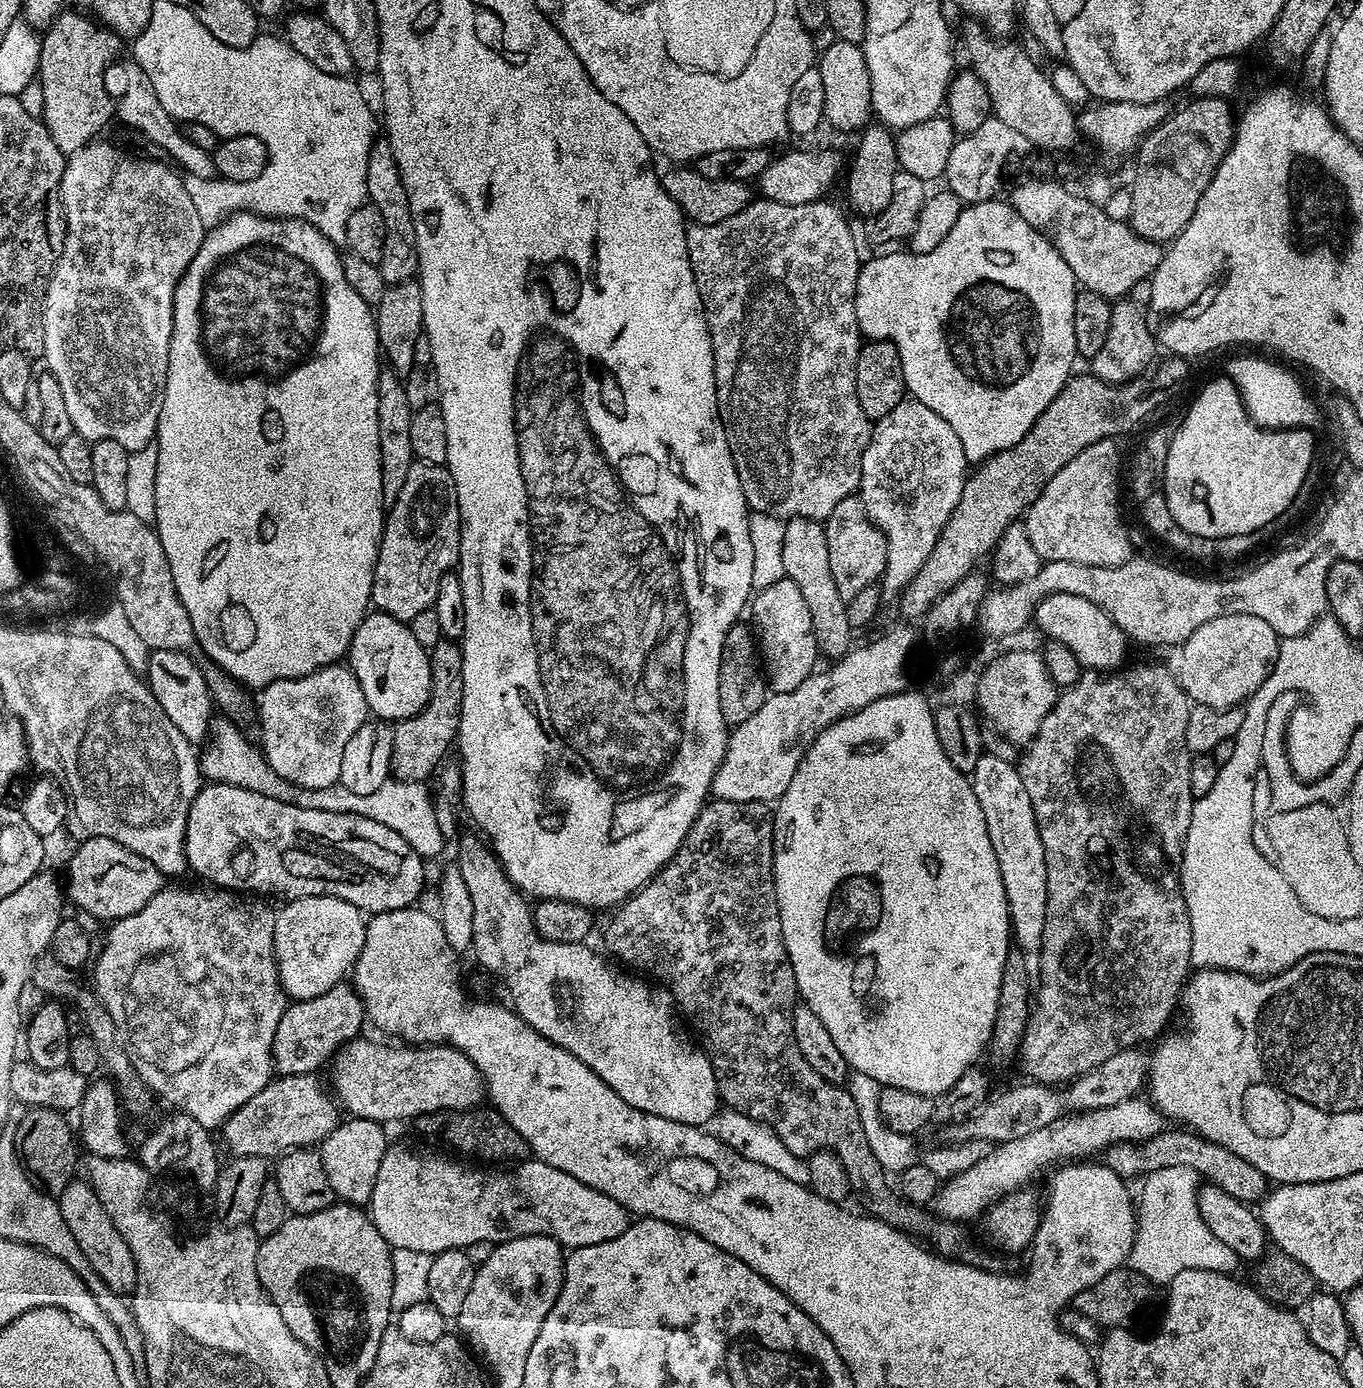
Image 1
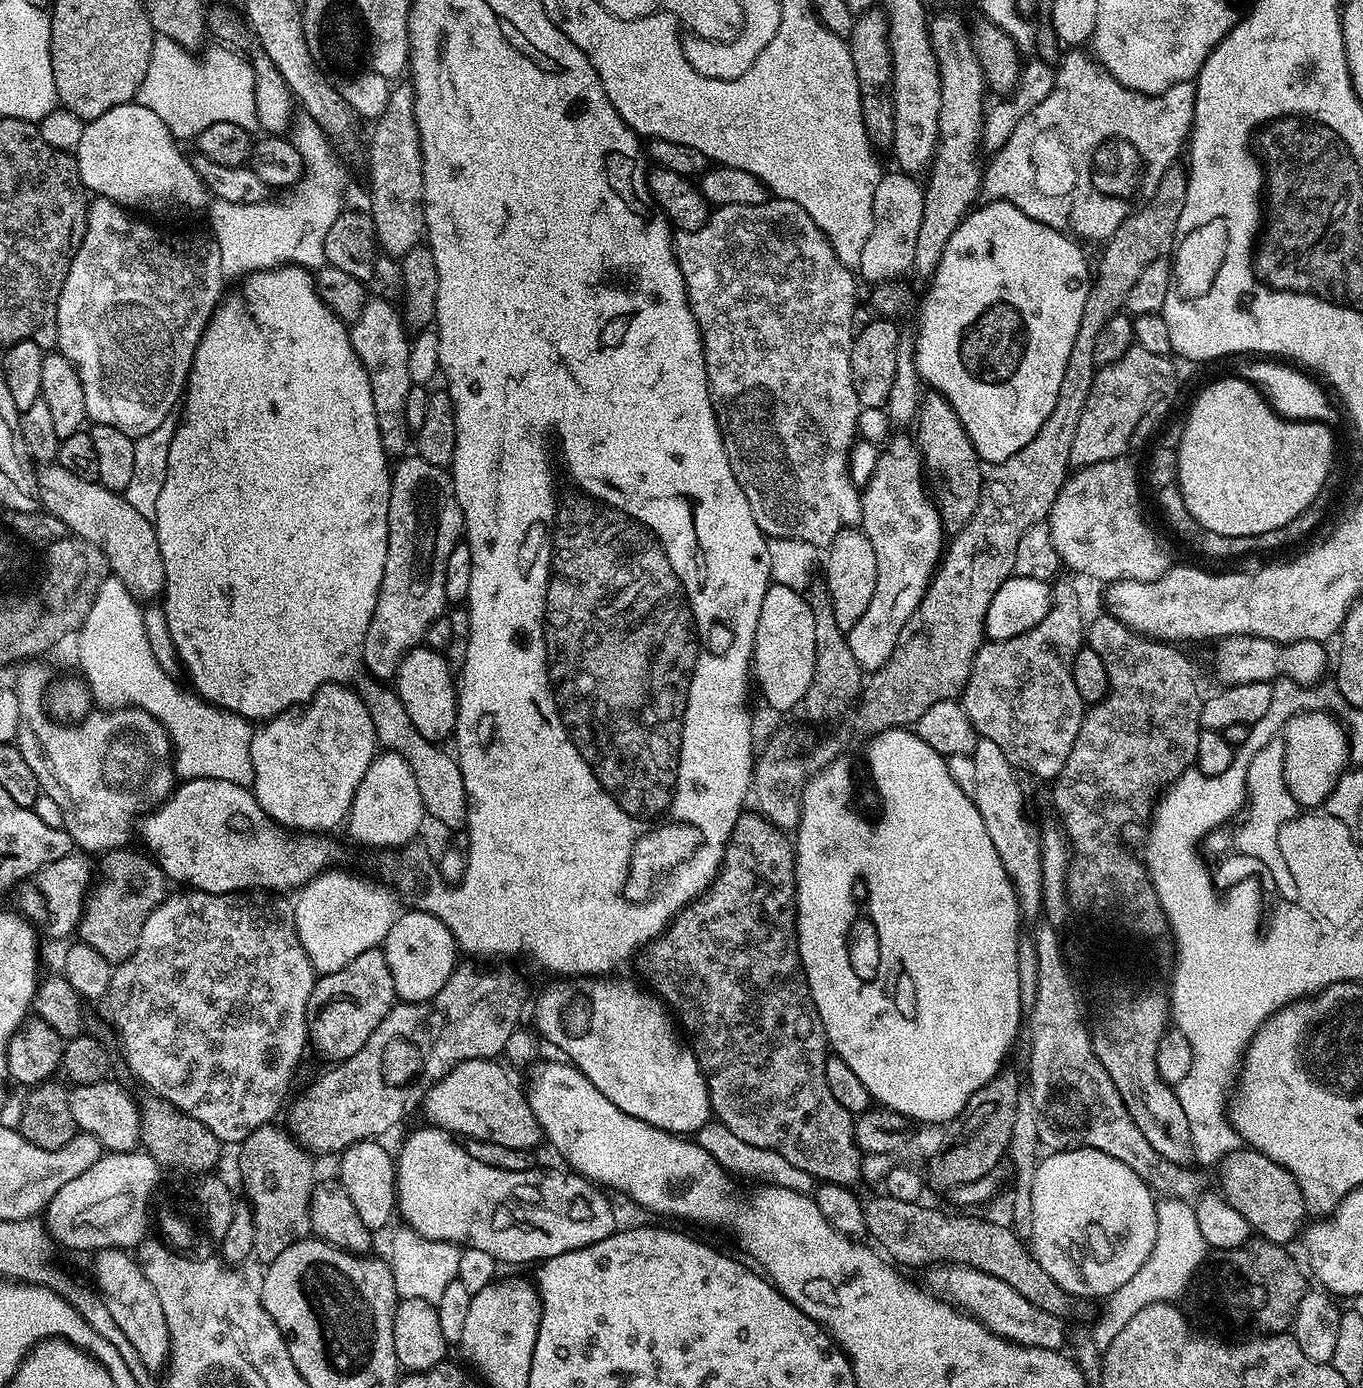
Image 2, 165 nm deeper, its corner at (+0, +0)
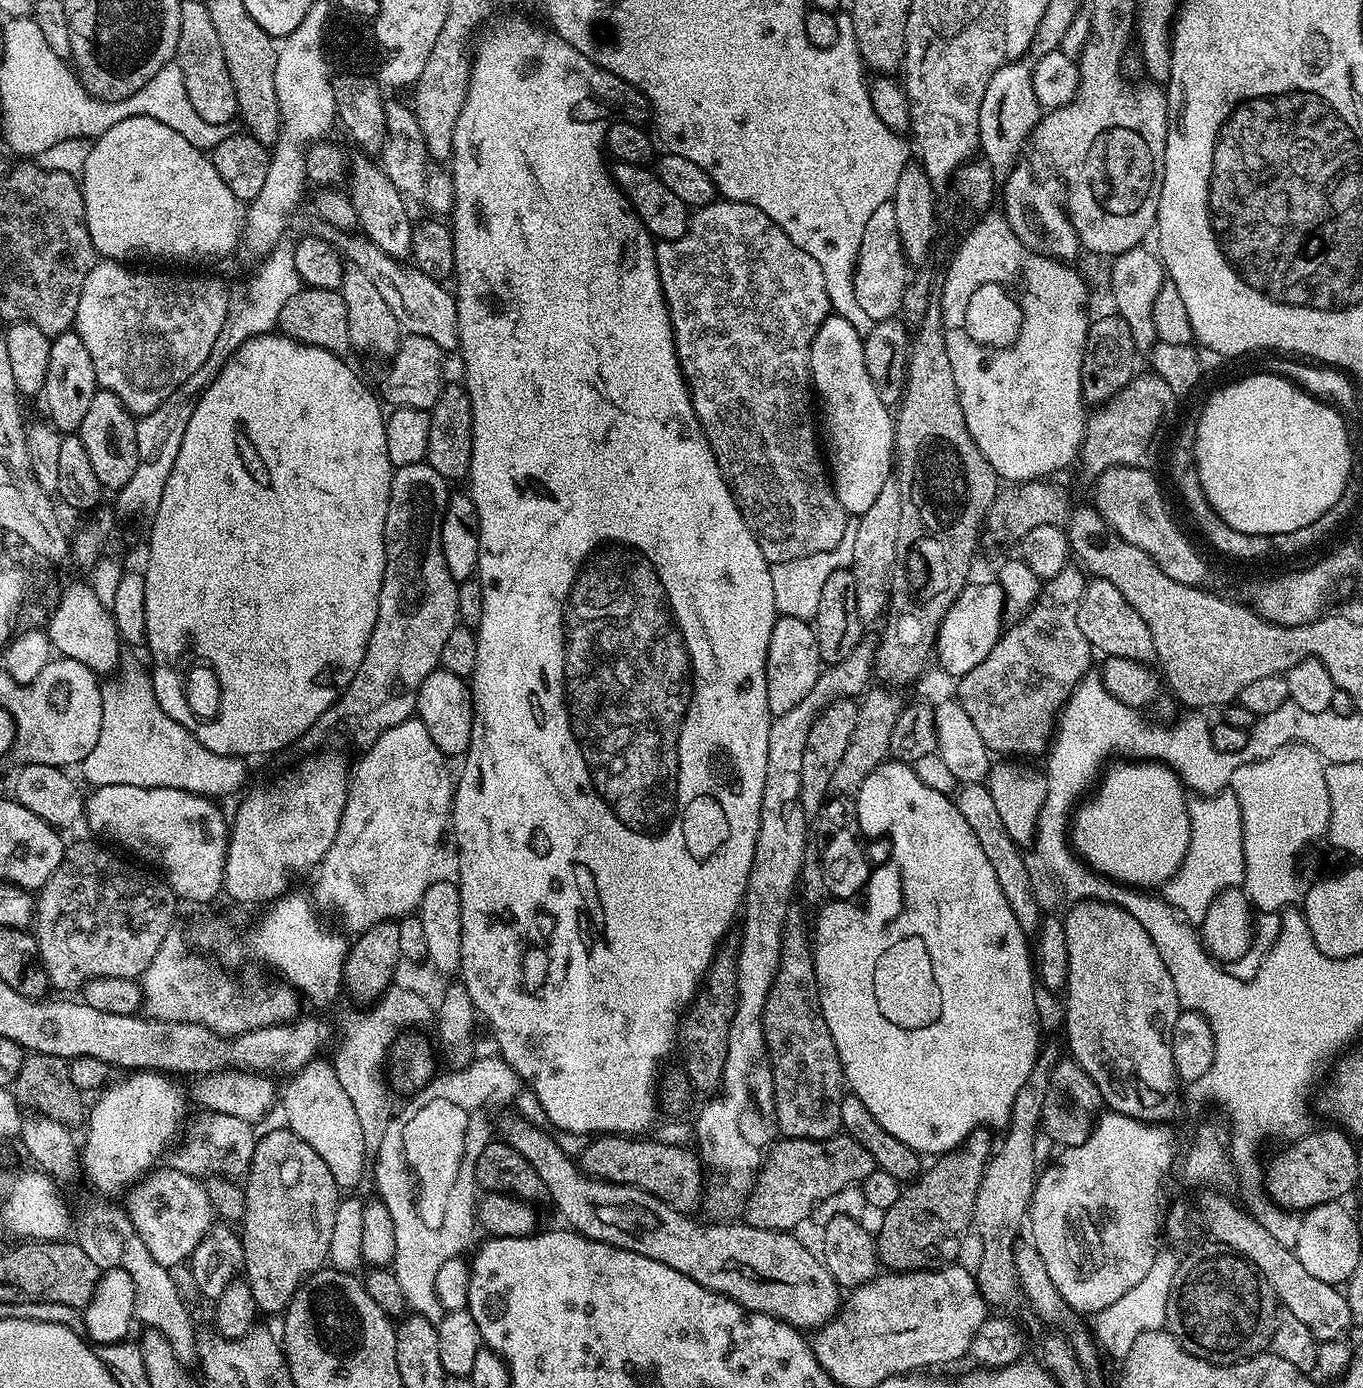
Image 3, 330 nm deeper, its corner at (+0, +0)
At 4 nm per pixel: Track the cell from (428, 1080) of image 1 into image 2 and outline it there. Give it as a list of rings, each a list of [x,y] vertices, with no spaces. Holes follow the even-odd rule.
[[[495,1059],[491,1060],[467,1060],[436,1081],[422,1097],[424,1112],[429,1116],[435,1127],[443,1128],[460,1138],[471,1138],[473,1140],[489,1140],[498,1142],[498,1146],[510,1146],[511,1148],[535,1149],[536,1143],[541,1143],[542,1133],[540,1124],[534,1118],[534,1114],[528,1105],[528,1097],[525,1089],[520,1088],[508,1077],[508,1072],[502,1065],[496,1064]]]

